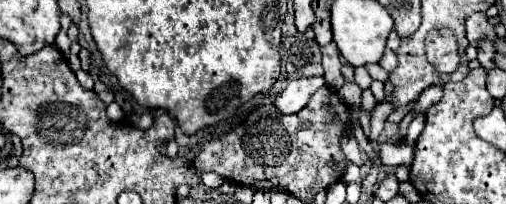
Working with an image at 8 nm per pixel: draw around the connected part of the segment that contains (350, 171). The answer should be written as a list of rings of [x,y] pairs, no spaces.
[[[348,159],[344,161],[346,165],[346,173],[344,174],[344,181],[349,184],[352,182],[361,183],[362,177],[360,175],[360,169],[354,165],[354,163],[350,163]]]

